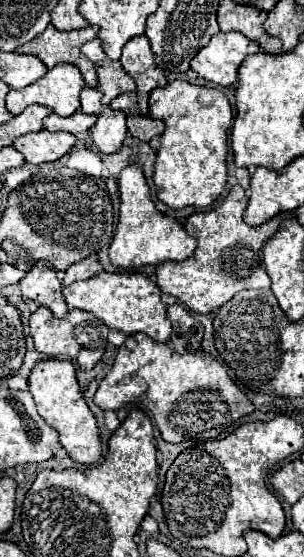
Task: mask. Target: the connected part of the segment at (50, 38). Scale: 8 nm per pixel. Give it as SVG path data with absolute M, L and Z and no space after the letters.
M54 25L46 27L42 35L36 35L30 43L16 49L16 53L30 53L42 59L42 63L52 69L56 63L72 63L80 69L84 81L88 87L98 85L98 77L94 71L94 63L90 63L80 47L98 37L98 27L86 27L86 29L74 29L74 31L58 31Z

